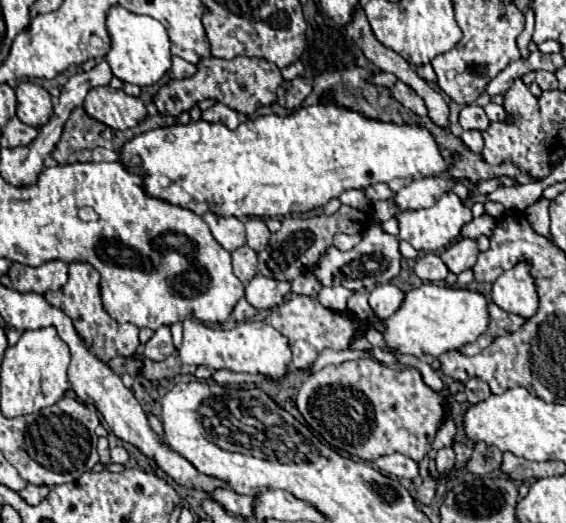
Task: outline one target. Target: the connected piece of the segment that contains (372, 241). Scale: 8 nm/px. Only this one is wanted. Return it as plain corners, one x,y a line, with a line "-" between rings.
379,224
371,226
361,242
353,248
353,250
347,250
347,252
341,252
339,248
335,246
329,246
325,250
325,254
319,256
315,268
313,268
313,274
317,278
317,282
323,286
323,288
331,288
331,286
343,286
351,292
357,292
357,290
371,290
375,288
377,284
383,284
383,282
389,282
391,278
395,278
401,270
399,266
399,260
401,260
401,254
399,254
399,240
395,236
389,236
385,234

